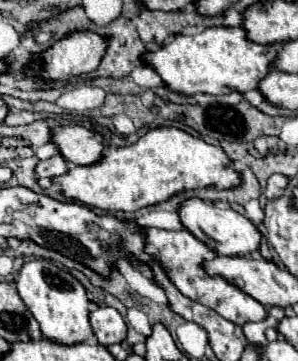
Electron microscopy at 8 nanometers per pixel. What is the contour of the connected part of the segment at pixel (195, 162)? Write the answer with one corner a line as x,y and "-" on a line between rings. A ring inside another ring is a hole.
158,127
158,129
150,129
134,145
126,145
126,147
118,147
118,149
106,147
102,159
96,165
90,165
90,167
76,165
66,175
62,175
62,179
54,179
54,181
62,187
62,193
66,197
80,201
88,207
96,207
96,209
104,209
104,211
138,211
142,207
168,201
170,197
174,197
180,191
206,189
210,185
218,191
232,189
242,183
242,177
236,169
230,167
230,159
222,147
208,145
206,141
192,137
186,131
176,129
176,127

